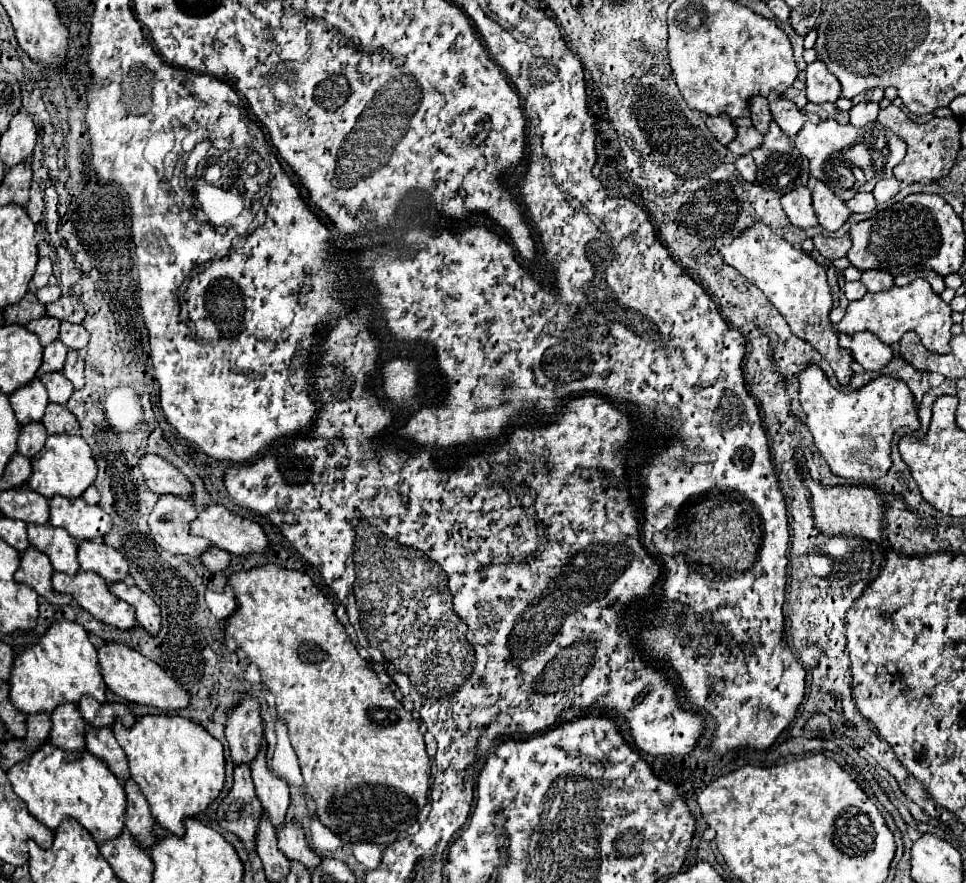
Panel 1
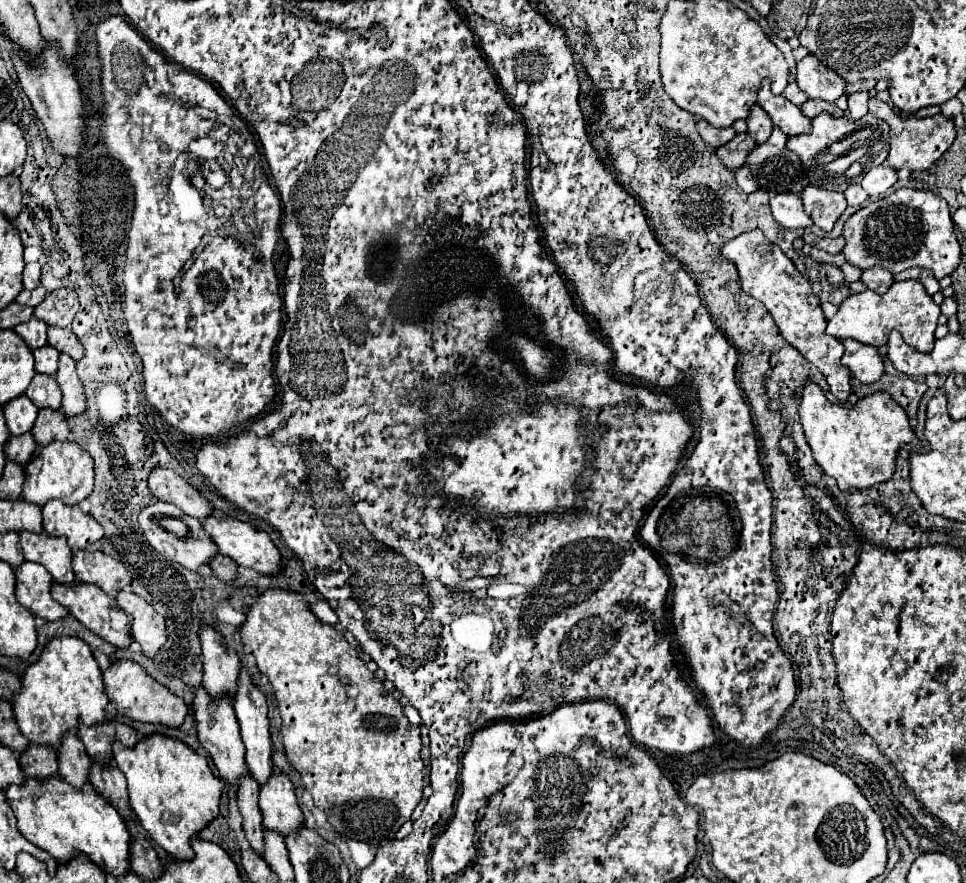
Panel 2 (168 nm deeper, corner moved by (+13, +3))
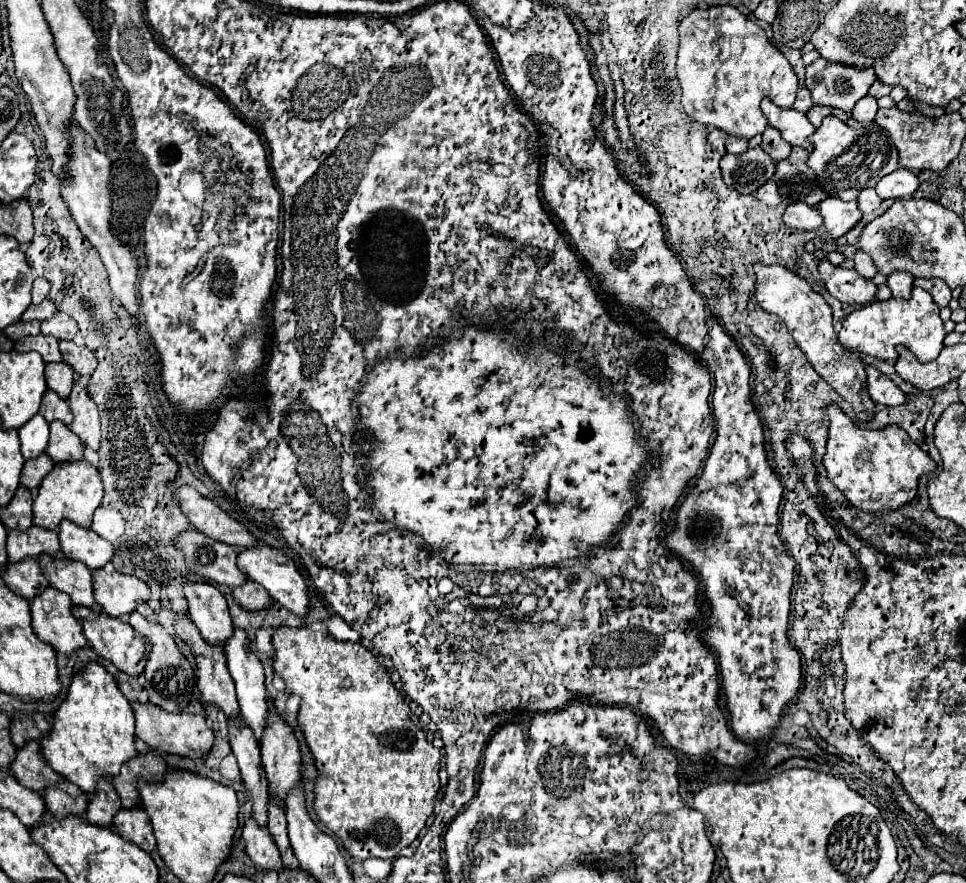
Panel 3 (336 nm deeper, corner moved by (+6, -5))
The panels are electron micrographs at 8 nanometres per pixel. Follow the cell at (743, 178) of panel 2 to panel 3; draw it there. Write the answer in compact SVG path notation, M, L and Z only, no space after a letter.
M773 180L765 182L763 186L759 186L759 190L755 190L755 198L765 202L767 206L777 206L781 202L781 196L777 192L777 184Z

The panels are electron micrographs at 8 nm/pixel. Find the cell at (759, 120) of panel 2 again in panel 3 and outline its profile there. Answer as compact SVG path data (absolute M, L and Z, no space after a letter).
M767 126L767 128L765 128L761 148L763 148L763 150L765 150L765 152L775 160L775 162L787 158L789 152L791 152L791 146L781 138L779 130L773 128L773 126Z

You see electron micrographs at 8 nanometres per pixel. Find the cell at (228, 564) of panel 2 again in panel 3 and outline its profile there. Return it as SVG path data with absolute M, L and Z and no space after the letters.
M245 580L241 586L233 588L233 598L239 606L243 606L247 610L261 610L273 602L271 596L267 594L267 590L253 580Z

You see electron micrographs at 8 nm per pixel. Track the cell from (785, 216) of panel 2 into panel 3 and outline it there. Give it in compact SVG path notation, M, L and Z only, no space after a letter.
M801 202L789 204L785 208L783 222L789 228L795 228L795 230L817 230L823 224L821 216L817 214L817 210L807 206L807 204L801 204Z

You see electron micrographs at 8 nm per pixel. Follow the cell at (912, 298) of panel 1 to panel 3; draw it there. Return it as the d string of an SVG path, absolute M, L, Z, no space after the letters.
M913 288L909 300L889 298L885 302L869 302L853 310L839 330L839 342L849 350L859 350L867 356L881 360L895 360L895 346L905 344L921 362L933 362L943 350L943 320L939 318L939 306L931 294L923 288Z

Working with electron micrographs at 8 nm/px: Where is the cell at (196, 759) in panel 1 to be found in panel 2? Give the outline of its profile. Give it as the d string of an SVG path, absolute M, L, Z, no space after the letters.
M154 734L144 740L138 740L136 748L124 748L120 746L120 742L114 742L114 762L128 780L130 806L142 828L148 832L148 836L176 860L194 858L190 840L196 838L220 814L220 796L224 790L224 780L212 774L206 758L198 756L192 748L188 748L180 740Z

